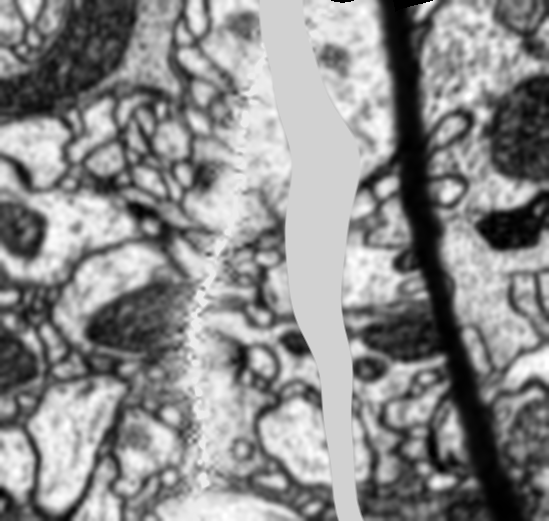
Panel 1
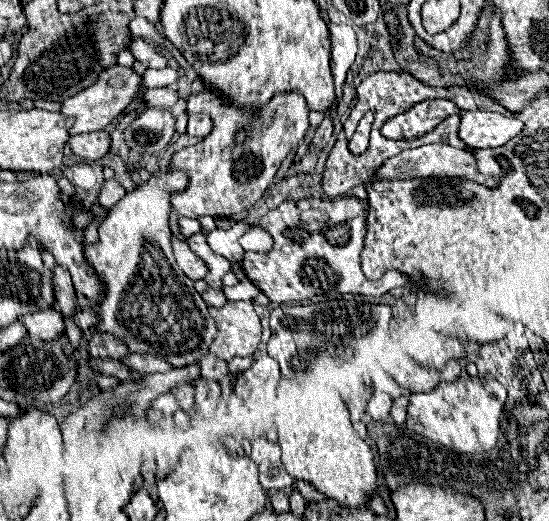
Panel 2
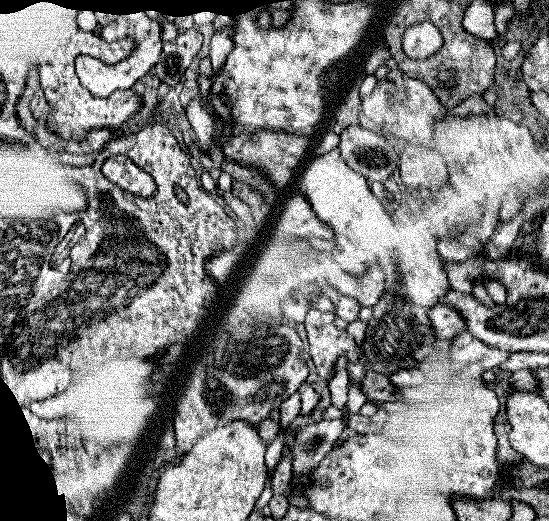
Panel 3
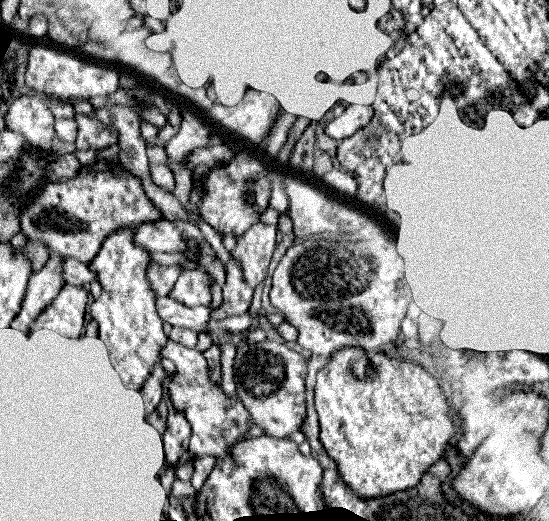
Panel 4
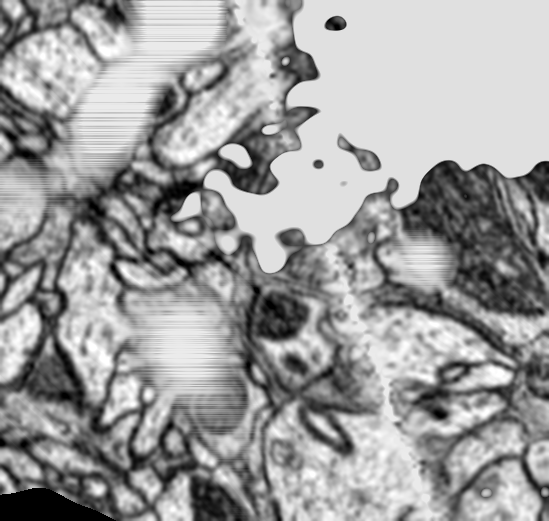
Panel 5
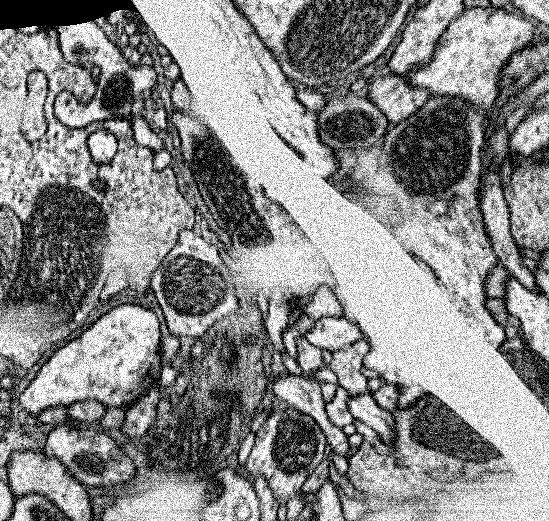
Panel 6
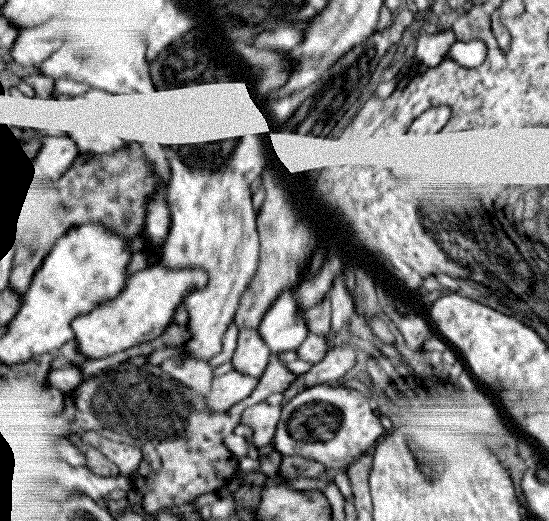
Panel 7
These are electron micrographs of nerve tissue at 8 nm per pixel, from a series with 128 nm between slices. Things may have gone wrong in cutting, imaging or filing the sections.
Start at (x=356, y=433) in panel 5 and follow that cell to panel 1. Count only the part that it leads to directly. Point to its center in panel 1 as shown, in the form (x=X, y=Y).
(x=299, y=436)

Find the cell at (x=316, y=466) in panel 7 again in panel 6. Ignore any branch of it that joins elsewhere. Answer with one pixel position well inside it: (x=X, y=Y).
(x=314, y=483)

